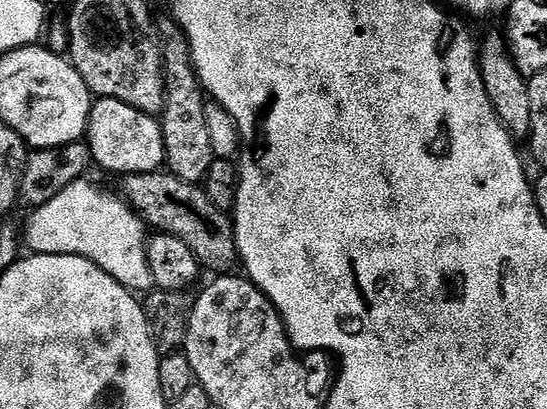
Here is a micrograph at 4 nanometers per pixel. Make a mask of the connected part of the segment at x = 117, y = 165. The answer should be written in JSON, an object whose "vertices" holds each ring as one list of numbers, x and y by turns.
{"vertices":[[101,97,93,100,84,142,90,149,93,166,103,167,115,177,151,175,154,171,162,171,166,161,161,122,124,101]]}

